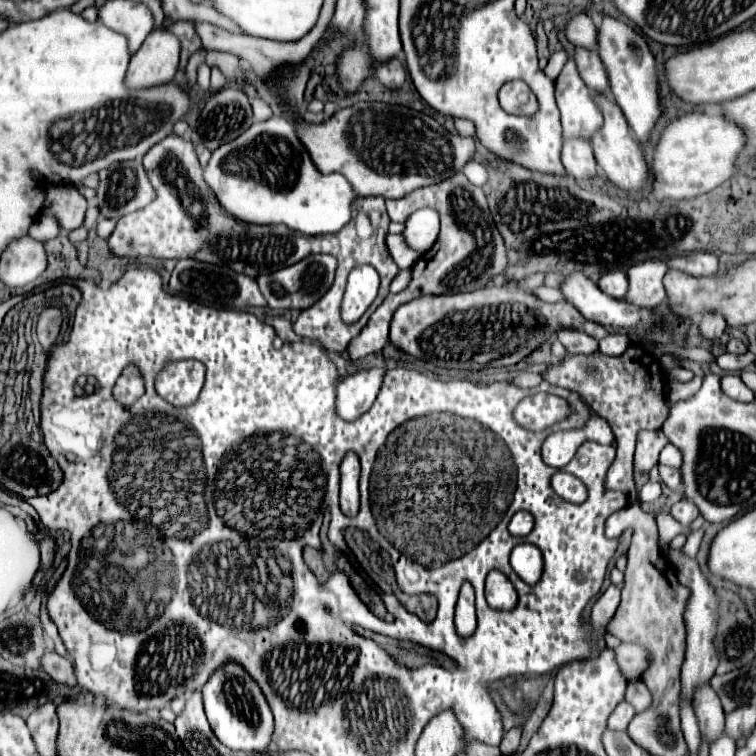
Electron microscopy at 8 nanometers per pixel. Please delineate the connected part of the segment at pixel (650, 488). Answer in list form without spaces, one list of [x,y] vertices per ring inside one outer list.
[[[645,482],[639,490],[637,490],[637,498],[639,502],[655,502],[661,496],[661,484],[659,482]]]

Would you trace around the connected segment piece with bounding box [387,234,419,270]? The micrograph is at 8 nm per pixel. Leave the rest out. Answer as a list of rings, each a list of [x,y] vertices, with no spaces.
[[[389,234],[389,236],[387,236],[387,246],[389,246],[389,252],[391,252],[395,264],[399,266],[399,270],[411,268],[411,266],[417,262],[417,258],[419,258],[419,254],[417,254],[415,250],[411,250],[409,246],[405,246],[403,236],[393,236],[393,234]]]

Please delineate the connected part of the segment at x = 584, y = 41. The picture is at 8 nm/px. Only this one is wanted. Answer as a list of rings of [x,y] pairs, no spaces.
[[[577,14],[567,26],[567,38],[571,44],[581,48],[595,48],[597,46],[597,26],[587,14]]]

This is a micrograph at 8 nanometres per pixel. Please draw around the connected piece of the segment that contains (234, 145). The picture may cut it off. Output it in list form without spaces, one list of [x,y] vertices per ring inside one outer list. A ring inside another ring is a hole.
[[[271,116],[269,120],[255,122],[245,134],[219,146],[209,164],[205,166],[205,182],[221,202],[221,206],[239,220],[251,224],[285,224],[303,234],[333,234],[351,220],[351,208],[357,194],[343,174],[321,174],[313,164],[305,144],[295,130],[295,124],[285,116]]]

